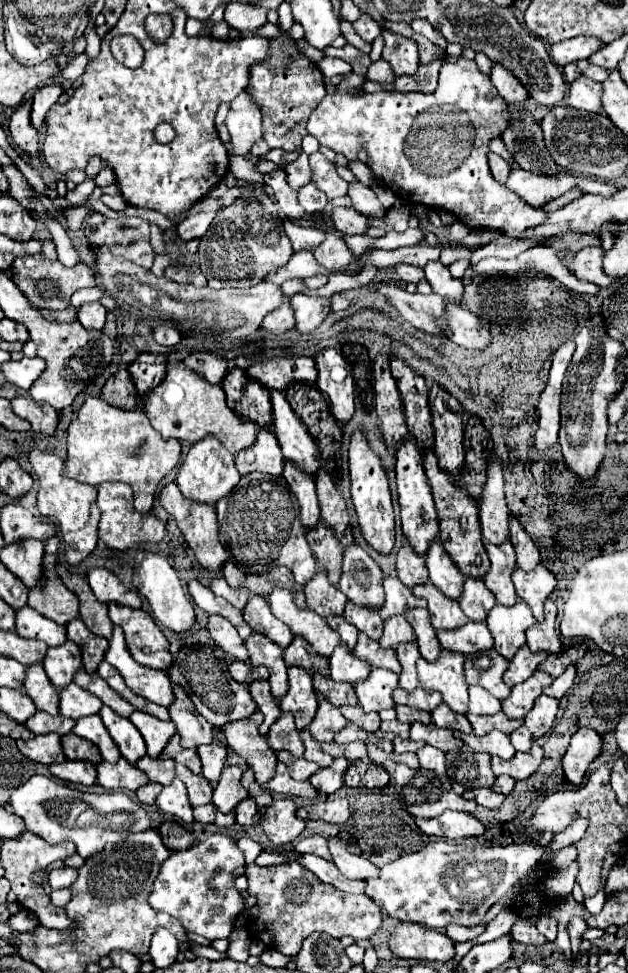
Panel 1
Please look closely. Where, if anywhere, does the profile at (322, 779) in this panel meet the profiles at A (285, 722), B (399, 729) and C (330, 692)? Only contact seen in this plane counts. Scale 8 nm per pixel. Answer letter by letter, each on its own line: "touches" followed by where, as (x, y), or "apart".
A: apart
B: apart
C: apart

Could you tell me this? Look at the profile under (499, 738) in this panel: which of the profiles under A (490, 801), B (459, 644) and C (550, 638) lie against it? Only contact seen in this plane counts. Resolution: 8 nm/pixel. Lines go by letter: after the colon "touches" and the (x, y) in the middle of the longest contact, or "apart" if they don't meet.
A: apart
B: apart
C: apart

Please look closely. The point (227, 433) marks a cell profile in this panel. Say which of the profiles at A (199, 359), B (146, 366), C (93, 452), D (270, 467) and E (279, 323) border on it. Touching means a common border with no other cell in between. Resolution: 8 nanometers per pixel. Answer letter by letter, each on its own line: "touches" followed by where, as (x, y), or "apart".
A: touches (201, 376)
B: touches (157, 384)
C: touches (155, 428)
D: touches (249, 446)
E: apart

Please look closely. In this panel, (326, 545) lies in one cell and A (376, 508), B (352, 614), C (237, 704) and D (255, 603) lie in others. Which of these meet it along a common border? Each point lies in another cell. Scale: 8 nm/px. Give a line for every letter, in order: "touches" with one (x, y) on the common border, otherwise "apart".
A: apart
B: apart
C: apart
D: apart

